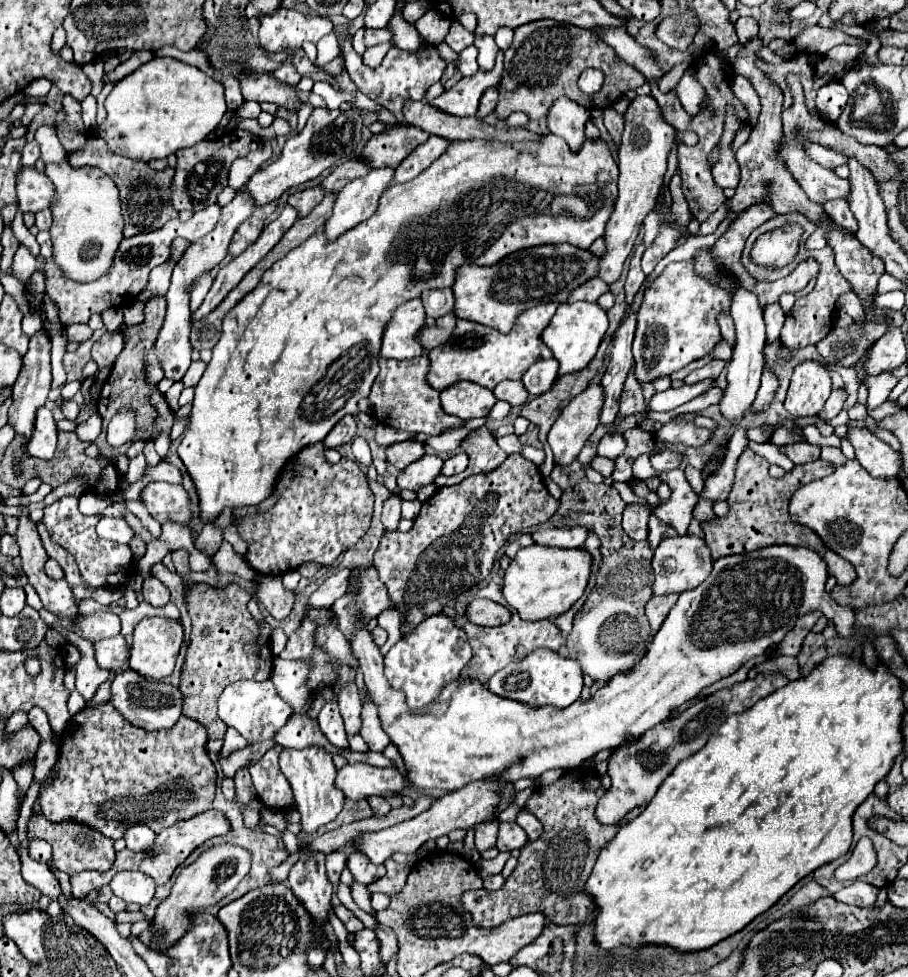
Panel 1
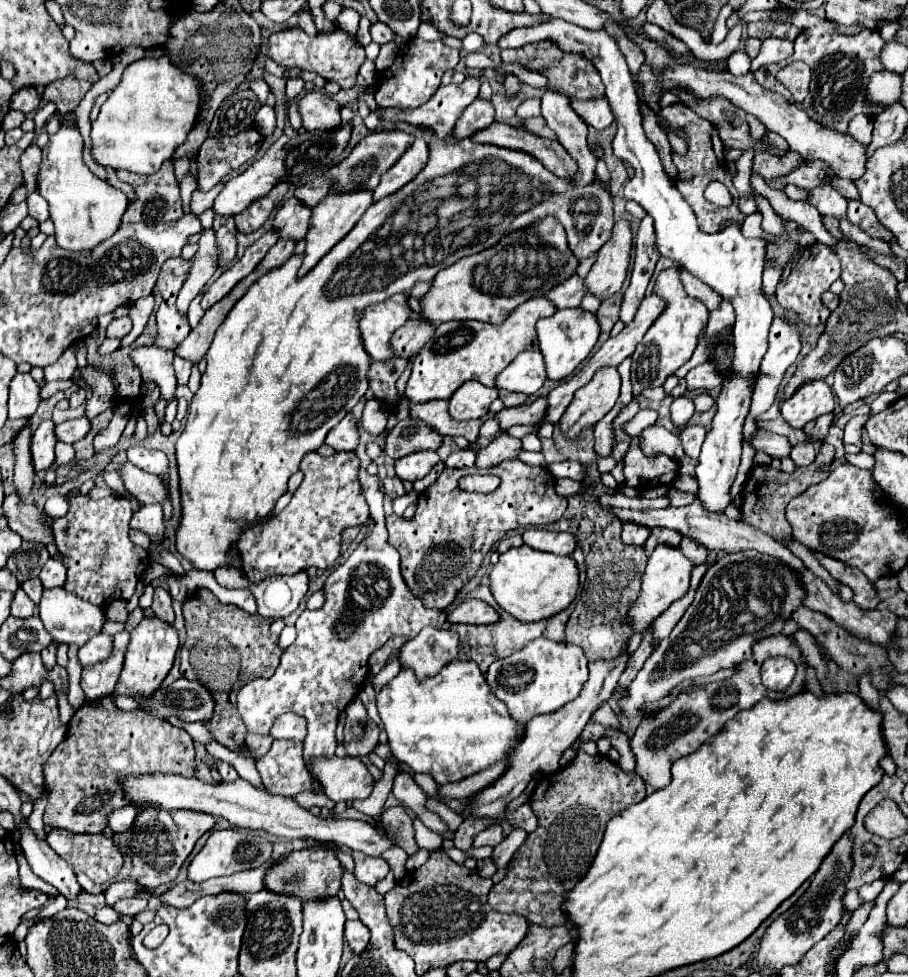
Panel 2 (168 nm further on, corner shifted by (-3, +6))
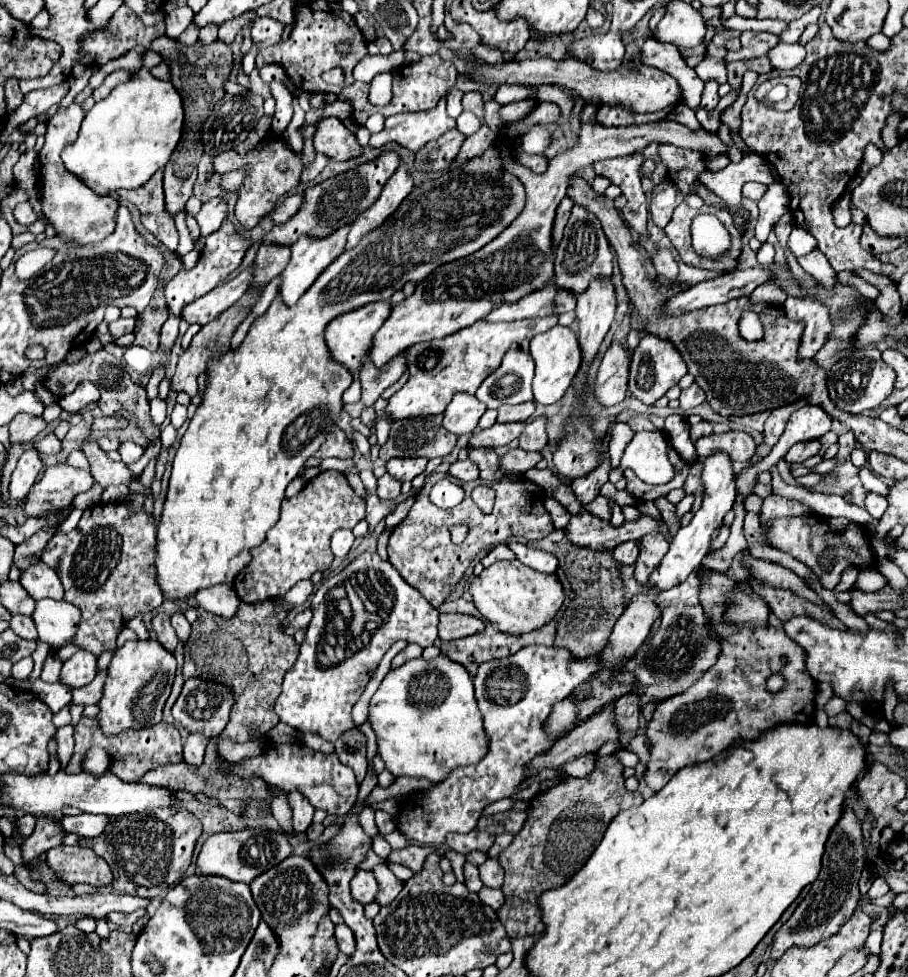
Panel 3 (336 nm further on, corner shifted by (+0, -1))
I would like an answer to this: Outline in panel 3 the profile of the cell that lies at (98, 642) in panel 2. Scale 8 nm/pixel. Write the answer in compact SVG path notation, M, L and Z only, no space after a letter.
M78 651L64 663L60 681L68 687L82 687L94 679L96 669L98 669L98 657L94 657L94 653Z

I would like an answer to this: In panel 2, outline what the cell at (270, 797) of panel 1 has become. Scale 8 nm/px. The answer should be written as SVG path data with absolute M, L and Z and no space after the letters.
M290 739L273 742L267 756L257 760L257 770L265 790L281 796L295 796L303 790L315 790L317 794L317 784L305 768L302 751L302 741Z

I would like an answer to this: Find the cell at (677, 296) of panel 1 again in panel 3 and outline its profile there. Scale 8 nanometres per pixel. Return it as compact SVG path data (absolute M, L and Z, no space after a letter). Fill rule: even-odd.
M646 333L640 339L638 347L632 353L630 365L636 369L636 373L640 373L640 377L636 379L628 377L628 391L632 397L640 399L646 405L652 405L656 399L660 399L666 393L666 385L670 389L680 381L680 377L686 375L686 363L682 361L682 355L678 355L678 351L674 349L674 345L670 345L670 341L662 341L662 337L654 337L654 333ZM662 381L668 381L664 383L664 389L662 389Z

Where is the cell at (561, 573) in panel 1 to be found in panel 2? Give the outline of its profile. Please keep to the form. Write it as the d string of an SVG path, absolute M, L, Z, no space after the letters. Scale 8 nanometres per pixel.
M529 546L509 548L499 556L499 562L489 574L489 588L495 602L509 612L519 622L537 622L565 610L579 586L579 570L571 556L555 558L553 554L541 554L539 550L529 550Z

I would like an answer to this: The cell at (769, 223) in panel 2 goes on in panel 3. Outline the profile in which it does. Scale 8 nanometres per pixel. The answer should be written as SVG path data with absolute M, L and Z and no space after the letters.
M814 249L812 253L798 257L798 263L804 267L806 273L810 273L818 283L822 283L826 289L834 289L836 287L836 271L834 267L826 261L826 255L818 249Z

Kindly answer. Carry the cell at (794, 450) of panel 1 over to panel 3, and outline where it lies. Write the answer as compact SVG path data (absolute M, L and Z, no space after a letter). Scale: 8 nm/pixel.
M728 431L720 435L714 433L714 435L698 439L694 447L700 457L706 457L712 451L726 451L730 453L732 461L742 461L742 463L750 463L750 459L756 453L756 443L752 435L746 431Z

